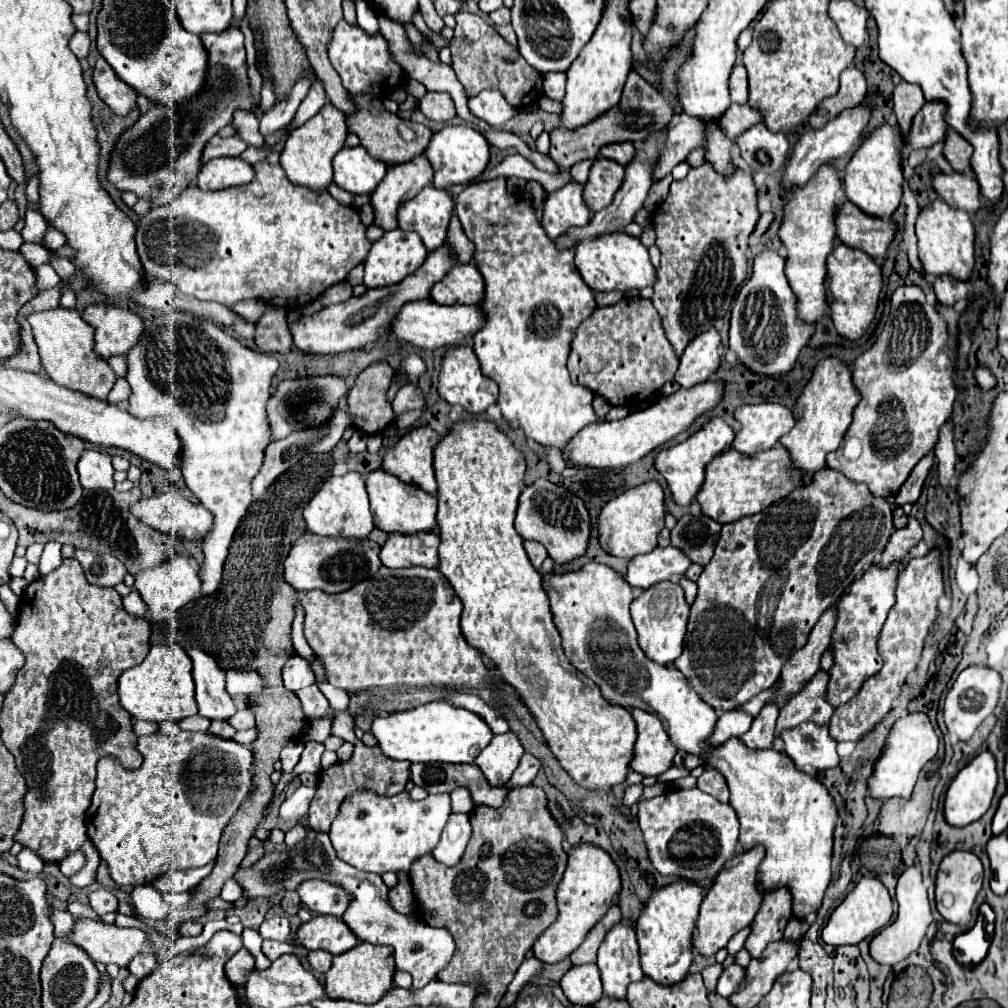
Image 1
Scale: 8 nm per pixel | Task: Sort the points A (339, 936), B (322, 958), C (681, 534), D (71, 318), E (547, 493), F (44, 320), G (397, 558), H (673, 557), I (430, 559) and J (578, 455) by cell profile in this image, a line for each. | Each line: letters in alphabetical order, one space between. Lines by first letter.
A
B
C
D F
E
G I
H
J

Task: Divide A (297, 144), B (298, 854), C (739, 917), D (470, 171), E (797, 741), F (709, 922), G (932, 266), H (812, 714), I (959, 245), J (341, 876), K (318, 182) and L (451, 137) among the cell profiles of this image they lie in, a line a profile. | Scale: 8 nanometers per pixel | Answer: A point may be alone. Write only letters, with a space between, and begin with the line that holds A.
A K
B J
C F
D L
E
G I
H

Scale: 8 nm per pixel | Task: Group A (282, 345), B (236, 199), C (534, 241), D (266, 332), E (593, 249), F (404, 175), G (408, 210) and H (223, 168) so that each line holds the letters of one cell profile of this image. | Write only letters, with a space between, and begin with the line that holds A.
A D
B
C
E
F
G
H

